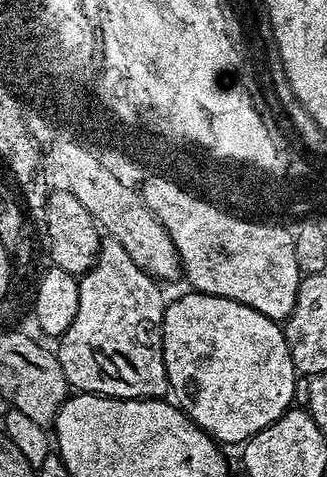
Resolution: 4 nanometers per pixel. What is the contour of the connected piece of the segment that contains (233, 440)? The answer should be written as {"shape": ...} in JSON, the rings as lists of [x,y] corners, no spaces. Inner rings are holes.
{"shape":[[[189,291],[186,297],[166,304],[161,338],[172,400],[218,443],[240,446],[275,423],[294,404],[293,392],[299,374],[293,367],[284,328],[243,303],[210,293]]]}

